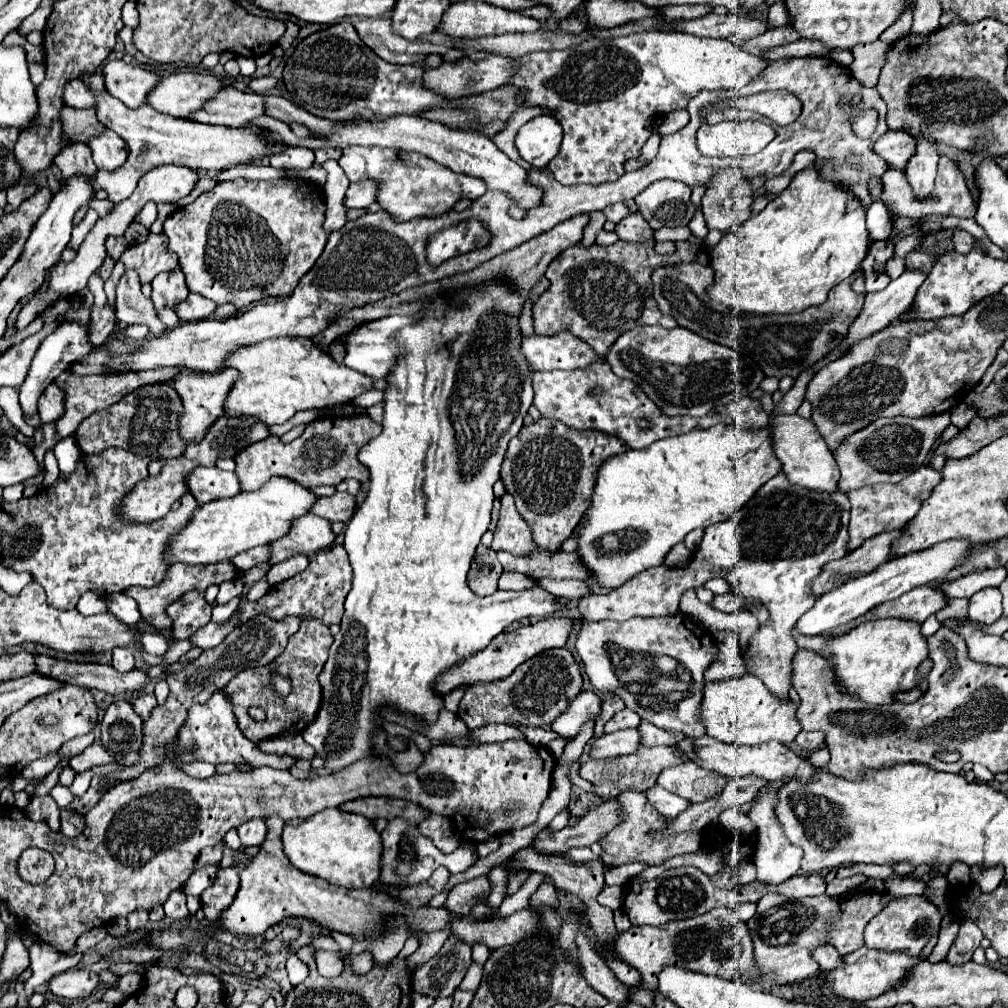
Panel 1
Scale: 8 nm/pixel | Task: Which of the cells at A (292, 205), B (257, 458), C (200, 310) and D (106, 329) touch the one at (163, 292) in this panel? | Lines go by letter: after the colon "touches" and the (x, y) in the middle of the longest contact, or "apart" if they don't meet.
A: touches (185, 280)
B: apart
C: touches (182, 301)
D: apart

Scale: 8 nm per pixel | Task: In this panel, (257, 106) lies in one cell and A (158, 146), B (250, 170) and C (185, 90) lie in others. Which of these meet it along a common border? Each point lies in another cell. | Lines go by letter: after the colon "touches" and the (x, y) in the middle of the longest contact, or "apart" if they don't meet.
A: touches (215, 124)
B: apart
C: touches (208, 100)

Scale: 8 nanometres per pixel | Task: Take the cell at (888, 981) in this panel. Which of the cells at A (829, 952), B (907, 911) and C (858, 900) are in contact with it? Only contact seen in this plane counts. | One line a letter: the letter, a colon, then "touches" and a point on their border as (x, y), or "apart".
A: touches (836, 967)
B: touches (891, 950)
C: touches (853, 950)

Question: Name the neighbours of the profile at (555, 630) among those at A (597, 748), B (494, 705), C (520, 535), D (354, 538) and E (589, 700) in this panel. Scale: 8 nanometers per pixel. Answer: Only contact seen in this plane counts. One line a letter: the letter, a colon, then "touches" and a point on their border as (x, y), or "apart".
A: apart
B: touches (516, 667)
C: apart
D: touches (462, 661)
E: apart

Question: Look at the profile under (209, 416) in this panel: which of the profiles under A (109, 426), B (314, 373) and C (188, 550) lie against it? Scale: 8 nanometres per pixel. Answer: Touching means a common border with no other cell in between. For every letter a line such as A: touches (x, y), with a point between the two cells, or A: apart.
A: touches (182, 413)
B: touches (230, 385)
C: apart

